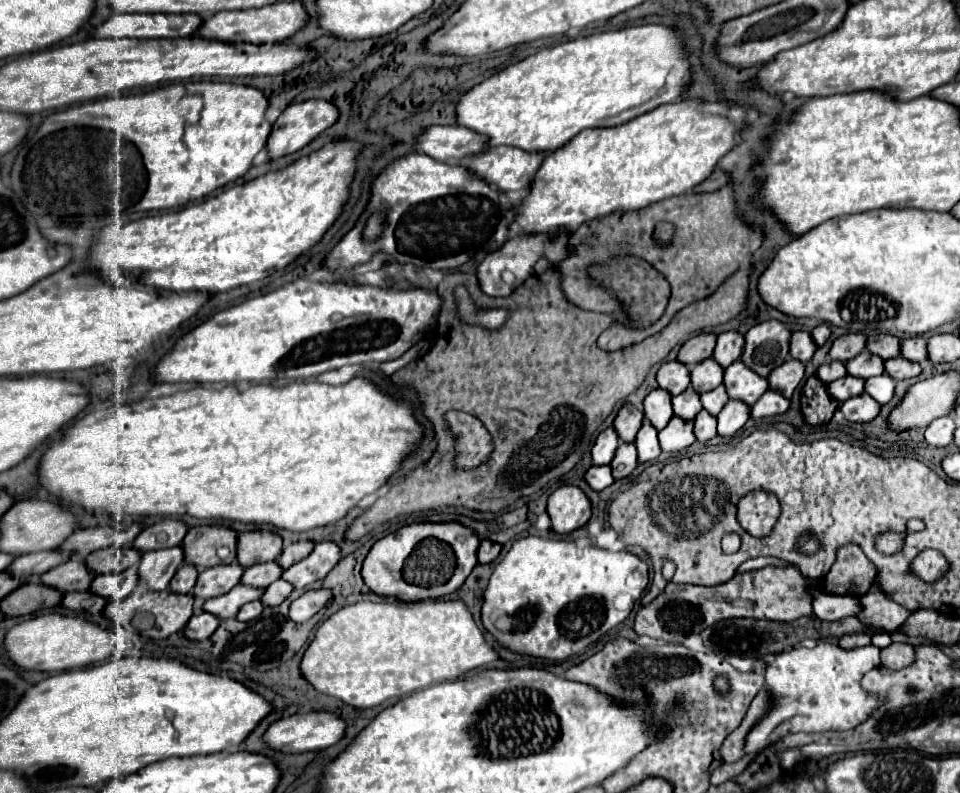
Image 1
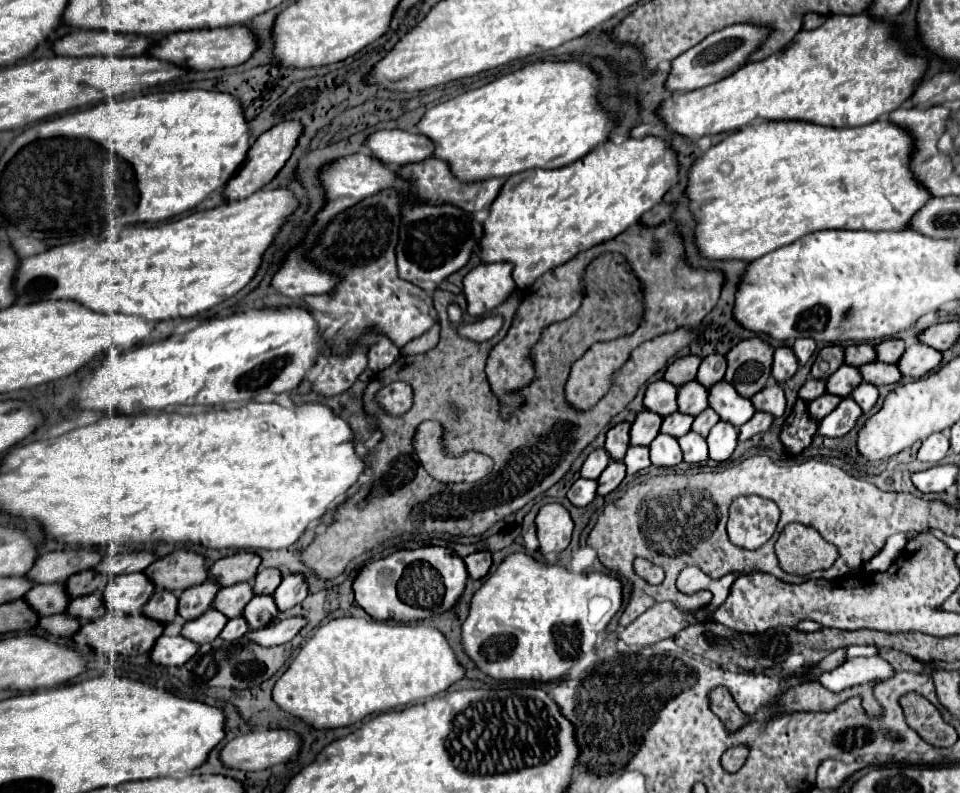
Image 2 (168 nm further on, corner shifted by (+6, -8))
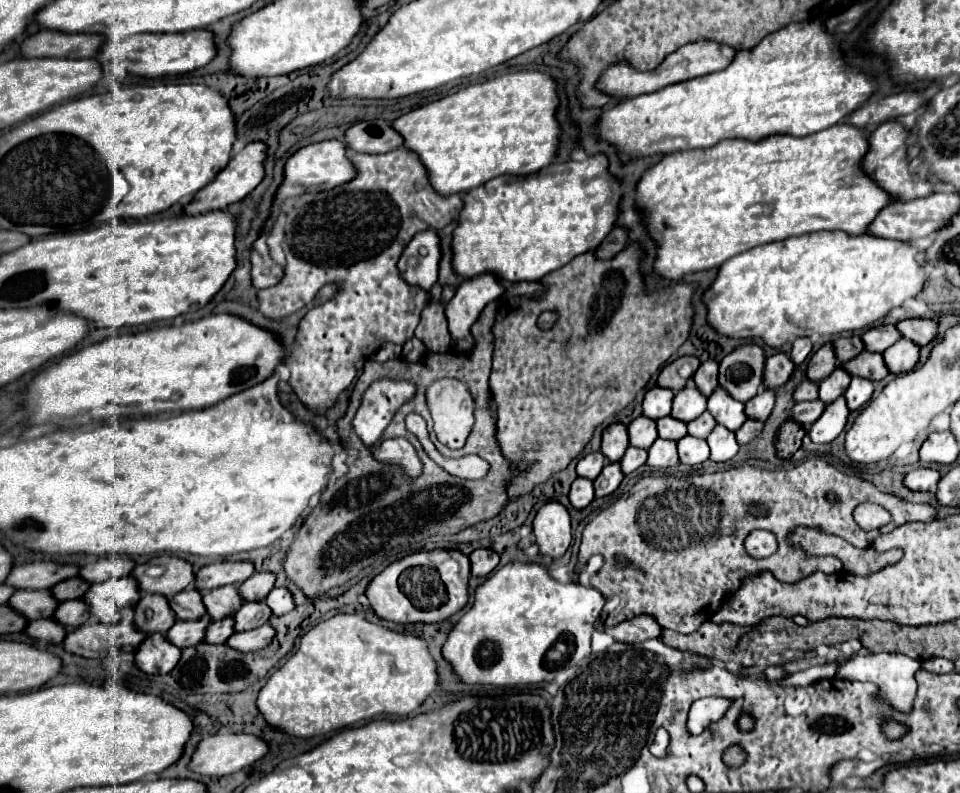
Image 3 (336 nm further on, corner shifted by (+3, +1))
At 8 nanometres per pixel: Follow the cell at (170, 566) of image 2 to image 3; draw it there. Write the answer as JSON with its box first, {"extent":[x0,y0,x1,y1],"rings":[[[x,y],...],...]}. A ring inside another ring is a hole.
{"extent":[132,555,194,597],"rings":[[[162,555],[162,557],[154,557],[150,561],[152,565],[164,565],[166,573],[162,577],[146,577],[144,575],[144,565],[136,567],[132,571],[132,575],[138,581],[138,589],[142,593],[156,593],[156,595],[164,595],[164,597],[172,597],[180,591],[184,591],[188,585],[194,583],[194,569],[188,561],[176,557],[176,555]]]}

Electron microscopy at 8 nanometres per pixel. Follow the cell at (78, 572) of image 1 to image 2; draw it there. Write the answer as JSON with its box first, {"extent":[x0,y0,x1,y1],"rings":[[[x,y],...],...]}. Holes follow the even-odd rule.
{"extent":[25,584,69,616],"rings":[[[35,584],[27,594],[25,600],[37,608],[39,616],[49,616],[57,612],[65,612],[69,604],[69,594],[65,590],[65,584]]]}

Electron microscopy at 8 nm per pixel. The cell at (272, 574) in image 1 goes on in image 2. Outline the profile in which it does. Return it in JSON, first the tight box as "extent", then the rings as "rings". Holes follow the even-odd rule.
{"extent":[213,582,253,618],"rings":[[[239,582],[227,588],[221,588],[217,592],[217,598],[213,602],[213,608],[217,608],[219,612],[223,612],[227,618],[233,616],[241,616],[243,608],[247,606],[247,602],[253,598],[253,586],[249,582]]]}

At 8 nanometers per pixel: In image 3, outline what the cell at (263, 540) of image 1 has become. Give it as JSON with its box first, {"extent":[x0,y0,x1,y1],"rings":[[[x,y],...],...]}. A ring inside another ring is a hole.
{"extent":[194,561,254,591],"rings":[[[244,561],[210,563],[210,565],[202,567],[202,569],[196,573],[194,585],[196,585],[198,591],[210,591],[210,589],[216,589],[216,587],[242,583],[242,581],[246,581],[252,573],[254,573],[254,565],[252,565],[252,563],[244,563]]]}

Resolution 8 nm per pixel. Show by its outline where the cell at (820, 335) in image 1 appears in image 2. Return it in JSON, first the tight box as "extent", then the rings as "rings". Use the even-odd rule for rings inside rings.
{"extent":[793,338,815,366],"rings":[[[797,338],[795,344],[793,344],[793,352],[795,352],[799,364],[803,366],[815,352],[815,340],[811,340],[811,338]]]}

